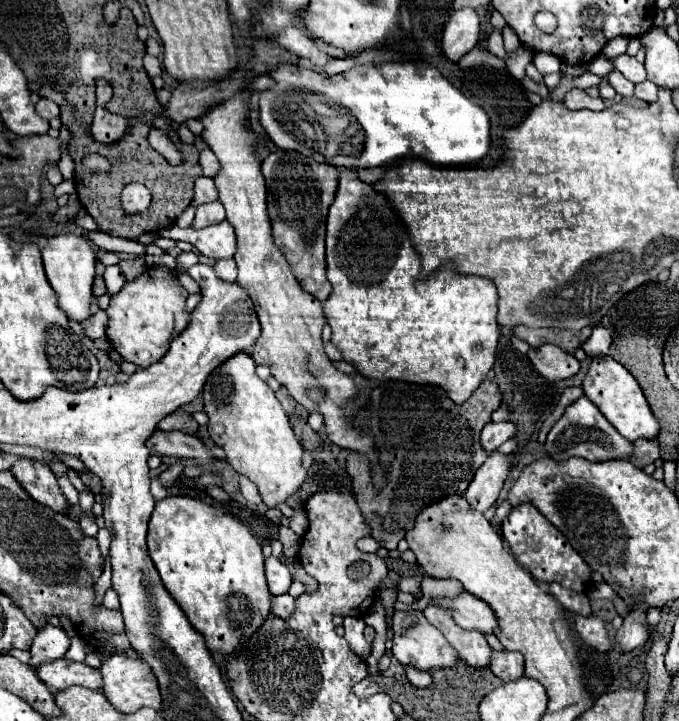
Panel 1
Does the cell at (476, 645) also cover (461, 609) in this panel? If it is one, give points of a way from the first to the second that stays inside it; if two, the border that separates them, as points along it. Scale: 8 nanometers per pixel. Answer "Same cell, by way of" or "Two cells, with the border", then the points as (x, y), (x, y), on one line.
Two cells, with the border (431, 603), (438, 605), (445, 611), (450, 611), (454, 622), (460, 628), (464, 628), (464, 630), (479, 630), (485, 633)

